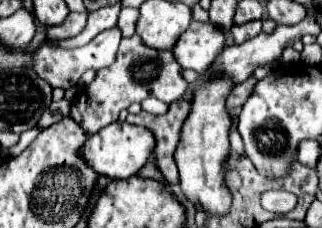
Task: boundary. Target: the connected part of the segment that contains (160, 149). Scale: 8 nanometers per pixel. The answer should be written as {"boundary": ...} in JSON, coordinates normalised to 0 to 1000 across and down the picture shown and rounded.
{"boundary":[[[550,439],[525,456],[525,491],[506,509],[469,509],[469,500],[401,500],[394,535],[413,553],[444,553],[481,596],[481,728],[506,763],[506,798],[519,816],[550,807],[550,728],[537,702],[543,640],[556,623],[556,570],[587,491],[581,439]]]}

